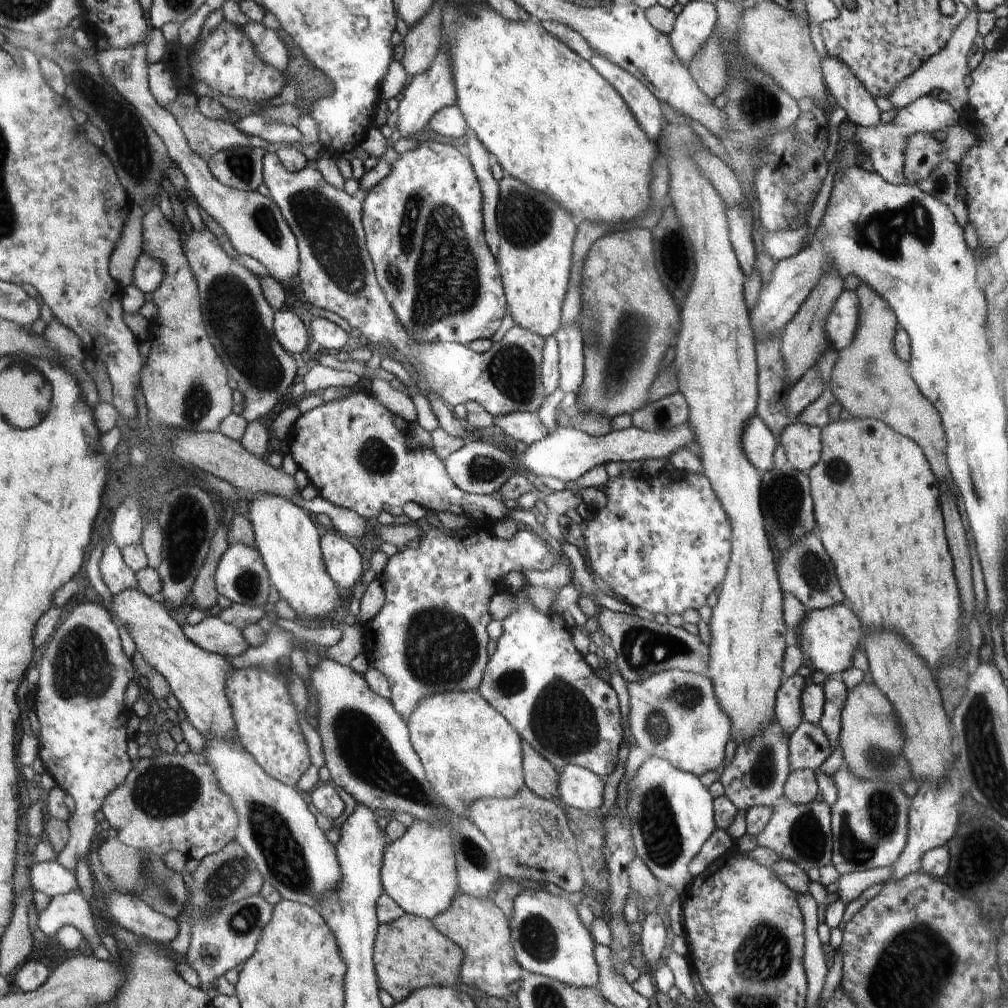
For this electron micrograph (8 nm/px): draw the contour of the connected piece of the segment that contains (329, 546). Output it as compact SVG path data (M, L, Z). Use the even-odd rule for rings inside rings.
M327 531L323 536L323 558L328 574L339 583L340 588L350 588L362 576L362 560L358 550L337 533Z

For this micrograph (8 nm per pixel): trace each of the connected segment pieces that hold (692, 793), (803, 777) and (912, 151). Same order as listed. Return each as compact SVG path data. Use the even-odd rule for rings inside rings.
M652 755L637 768L636 788L628 802L628 810L632 814L632 840L635 844L637 856L663 885L663 888L672 887L679 895L686 888L686 880L690 880L686 864L700 852L704 842L716 830L715 797L704 786L702 779L688 771L680 770L667 758Z
M810 769L790 772L784 784L784 798L789 798L797 805L810 804L818 796L817 773Z
M919 132L908 138L906 144L906 160L904 160L904 176L911 185L919 185L930 178L934 168L944 159L942 142L934 138L930 132Z

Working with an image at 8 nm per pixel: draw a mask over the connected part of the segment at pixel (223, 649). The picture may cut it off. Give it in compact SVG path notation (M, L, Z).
M206 617L197 625L186 623L183 627L188 638L196 644L224 656L239 657L249 647L240 627L232 626L222 618Z

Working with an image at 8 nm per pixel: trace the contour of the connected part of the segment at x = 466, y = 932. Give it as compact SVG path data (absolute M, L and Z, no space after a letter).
M459 892L459 897L446 913L431 918L434 926L463 948L466 960L461 972L462 987L476 987L488 996L514 997L522 988L519 961L515 958L515 948L511 944L511 926L506 928L506 917L493 899L484 900Z

